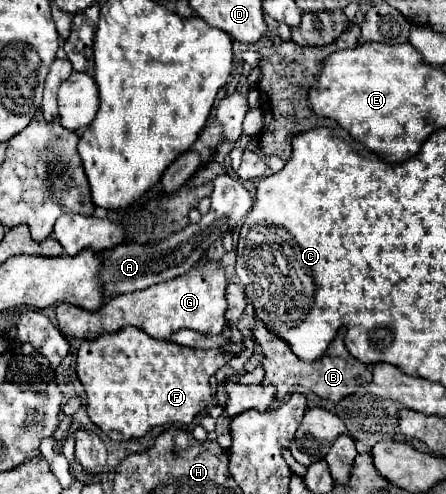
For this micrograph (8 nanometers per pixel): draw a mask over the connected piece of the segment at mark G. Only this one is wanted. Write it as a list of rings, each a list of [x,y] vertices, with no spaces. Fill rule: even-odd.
[[[207,258],[207,262],[195,264],[189,274],[177,276],[177,280],[169,280],[169,284],[157,284],[157,288],[145,288],[145,292],[115,296],[97,312],[87,312],[63,302],[55,308],[55,316],[59,330],[65,336],[75,336],[81,340],[95,340],[97,336],[117,332],[127,324],[137,326],[155,338],[169,338],[181,328],[189,328],[201,334],[221,334],[221,330],[227,326],[225,288],[227,282],[221,264]]]

